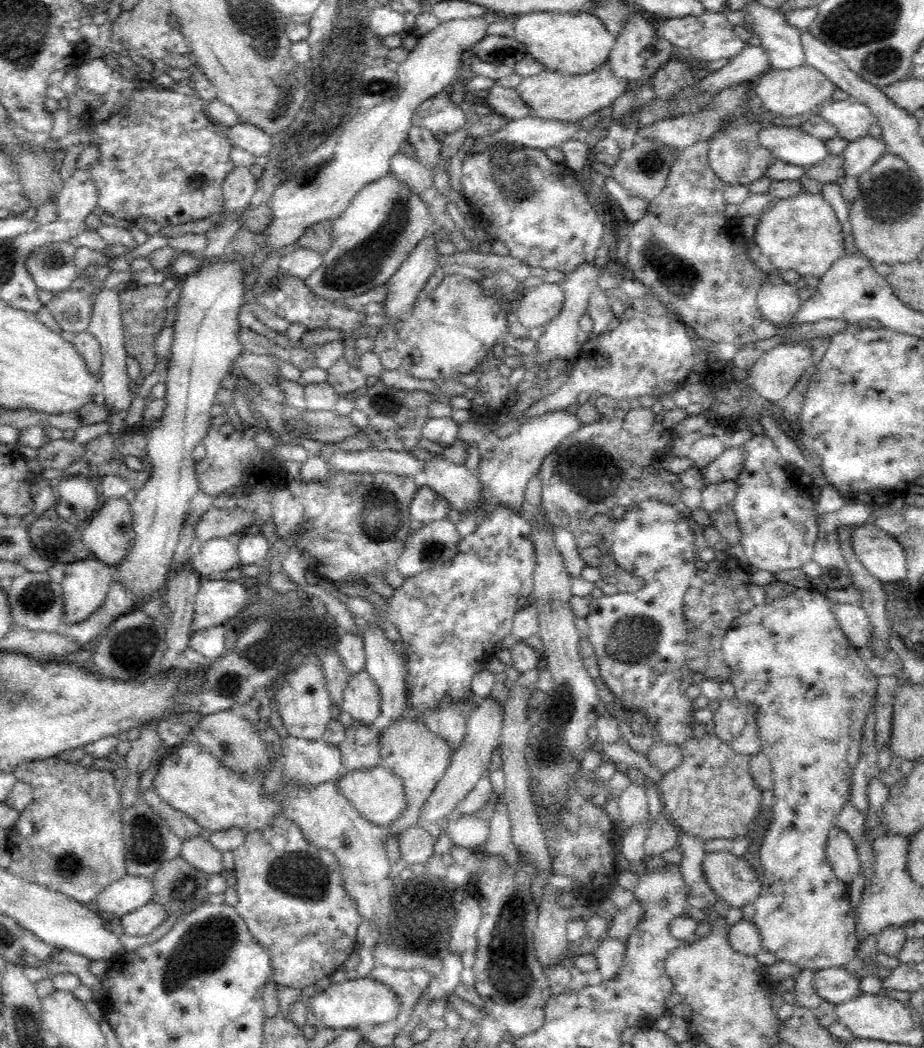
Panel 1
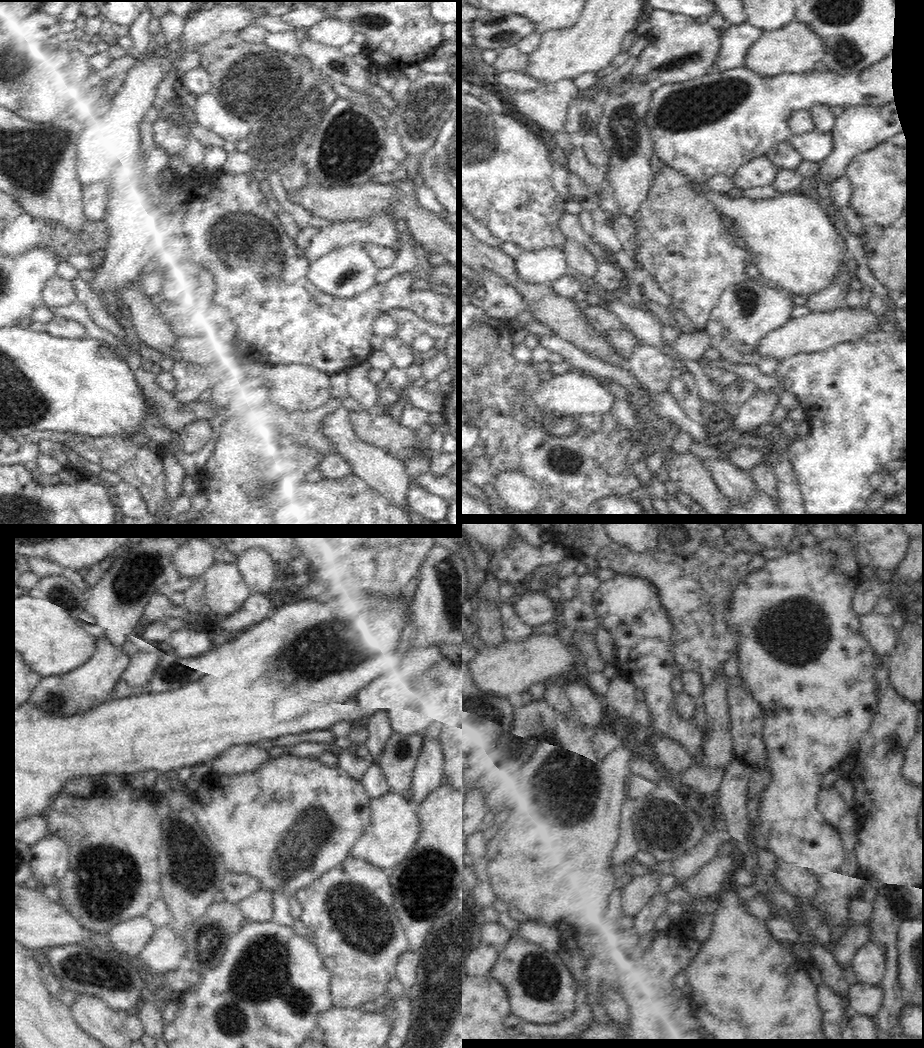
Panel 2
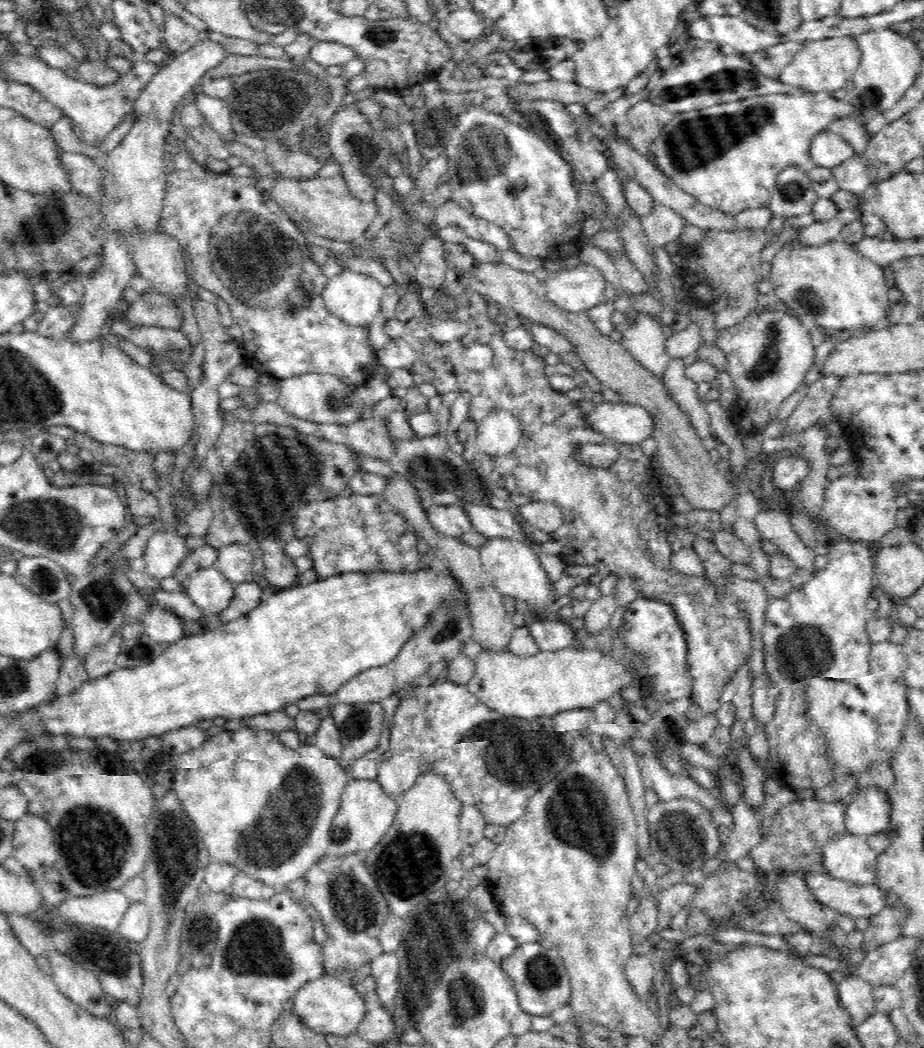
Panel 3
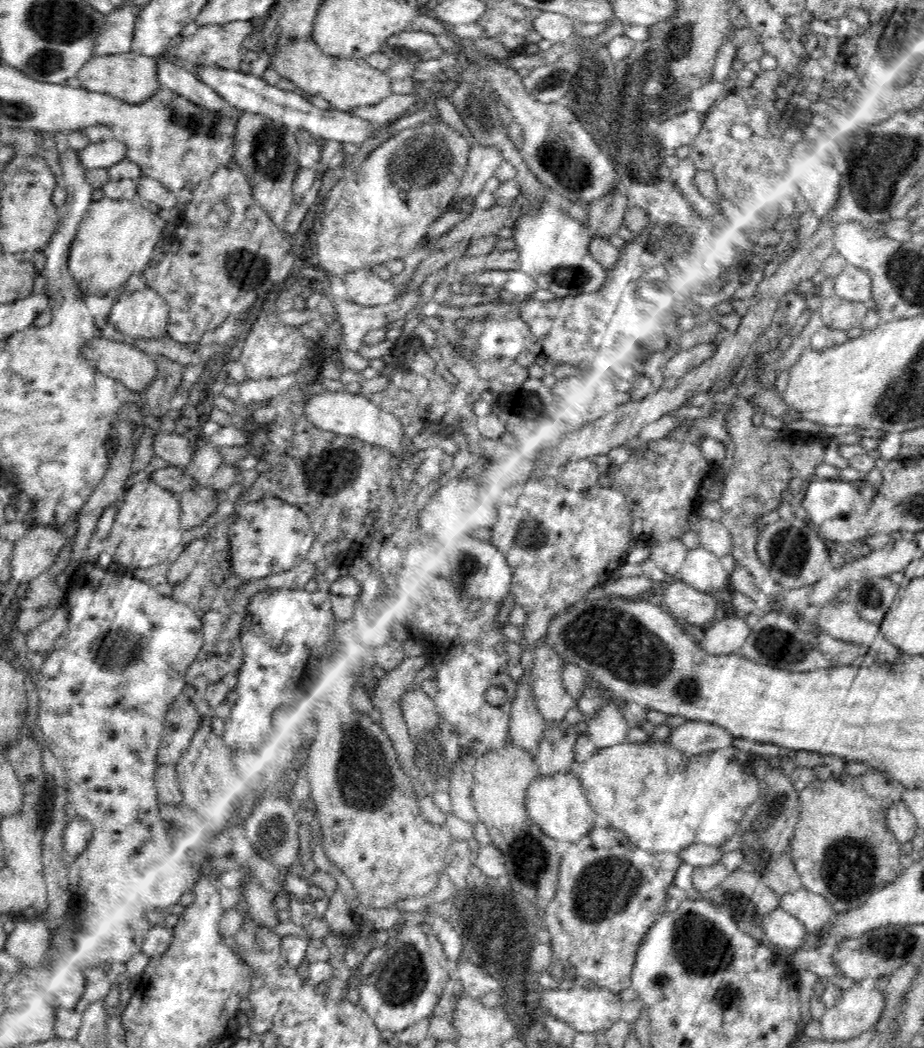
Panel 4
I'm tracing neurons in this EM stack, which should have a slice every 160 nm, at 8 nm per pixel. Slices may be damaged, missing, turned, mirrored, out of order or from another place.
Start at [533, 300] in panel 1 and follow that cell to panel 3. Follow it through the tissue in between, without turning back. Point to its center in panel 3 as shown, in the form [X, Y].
[581, 290]

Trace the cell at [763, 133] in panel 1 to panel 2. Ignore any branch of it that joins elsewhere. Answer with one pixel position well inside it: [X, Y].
[816, 147]

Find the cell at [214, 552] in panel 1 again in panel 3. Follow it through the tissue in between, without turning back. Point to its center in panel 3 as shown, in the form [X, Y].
[212, 593]

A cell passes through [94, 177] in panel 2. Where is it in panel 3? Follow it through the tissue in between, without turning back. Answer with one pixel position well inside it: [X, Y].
[98, 110]

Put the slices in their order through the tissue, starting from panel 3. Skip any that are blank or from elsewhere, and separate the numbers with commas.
3, 2, 4, 1

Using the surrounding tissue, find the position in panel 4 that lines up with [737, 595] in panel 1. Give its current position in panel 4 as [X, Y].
[191, 590]

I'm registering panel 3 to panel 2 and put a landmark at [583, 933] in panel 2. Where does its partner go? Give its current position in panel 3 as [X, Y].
[579, 930]

